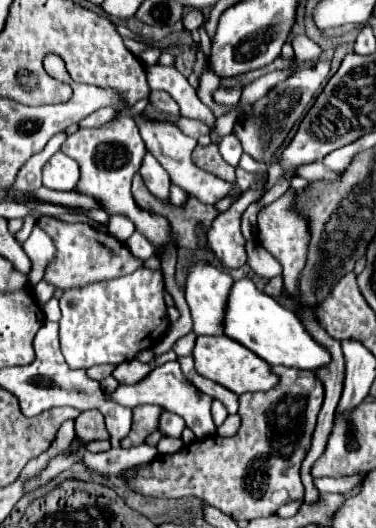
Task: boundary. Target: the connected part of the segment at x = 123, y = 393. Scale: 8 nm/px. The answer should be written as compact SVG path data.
M166 362L160 368L154 368L146 380L132 384L132 386L118 386L114 392L106 394L108 400L118 402L126 408L136 408L140 404L156 404L162 406L178 416L184 418L186 426L196 434L196 438L204 438L204 436L212 436L216 432L216 426L212 422L212 414L210 414L210 406L212 406L212 398L204 396L204 392L196 392L196 388L192 388L192 382L186 380L186 376L180 372L180 364L178 362Z

